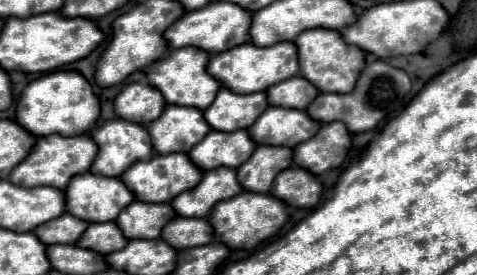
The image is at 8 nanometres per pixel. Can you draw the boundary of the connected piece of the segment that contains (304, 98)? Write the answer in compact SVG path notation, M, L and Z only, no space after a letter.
M293 76L267 90L267 98L271 106L287 106L287 108L297 108L297 110L307 108L317 94L319 90L303 76Z

